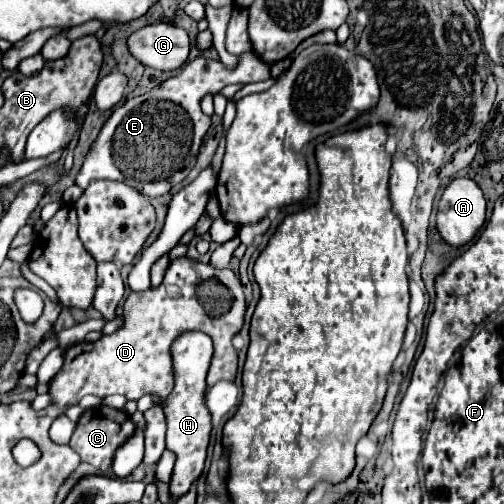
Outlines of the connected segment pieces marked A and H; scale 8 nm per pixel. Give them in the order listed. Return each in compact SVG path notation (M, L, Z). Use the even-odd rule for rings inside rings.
M454 178L438 204L438 232L452 246L462 246L474 238L486 218L486 200L478 184L470 178Z
M184 332L172 346L174 360L174 390L168 400L162 402L166 414L166 448L176 452L176 464L172 472L170 492L172 498L180 498L188 492L190 484L202 474L210 430L212 430L212 414L206 406L206 374L212 362L212 340L204 332Z

